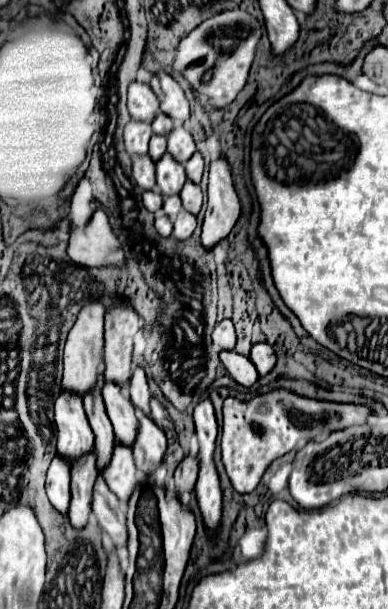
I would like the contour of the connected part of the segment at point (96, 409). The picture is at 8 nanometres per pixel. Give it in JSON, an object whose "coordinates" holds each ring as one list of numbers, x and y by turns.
{"coordinates":[[103,375,99,377,99,385,95,387,93,393,87,393,83,403,85,403,85,413,91,423,91,429,95,433,95,451,97,451,97,467,99,475,103,473,103,467,111,461,111,451,115,449,115,437,113,437,113,427,107,417,103,399,101,399,101,387,103,387]]}

